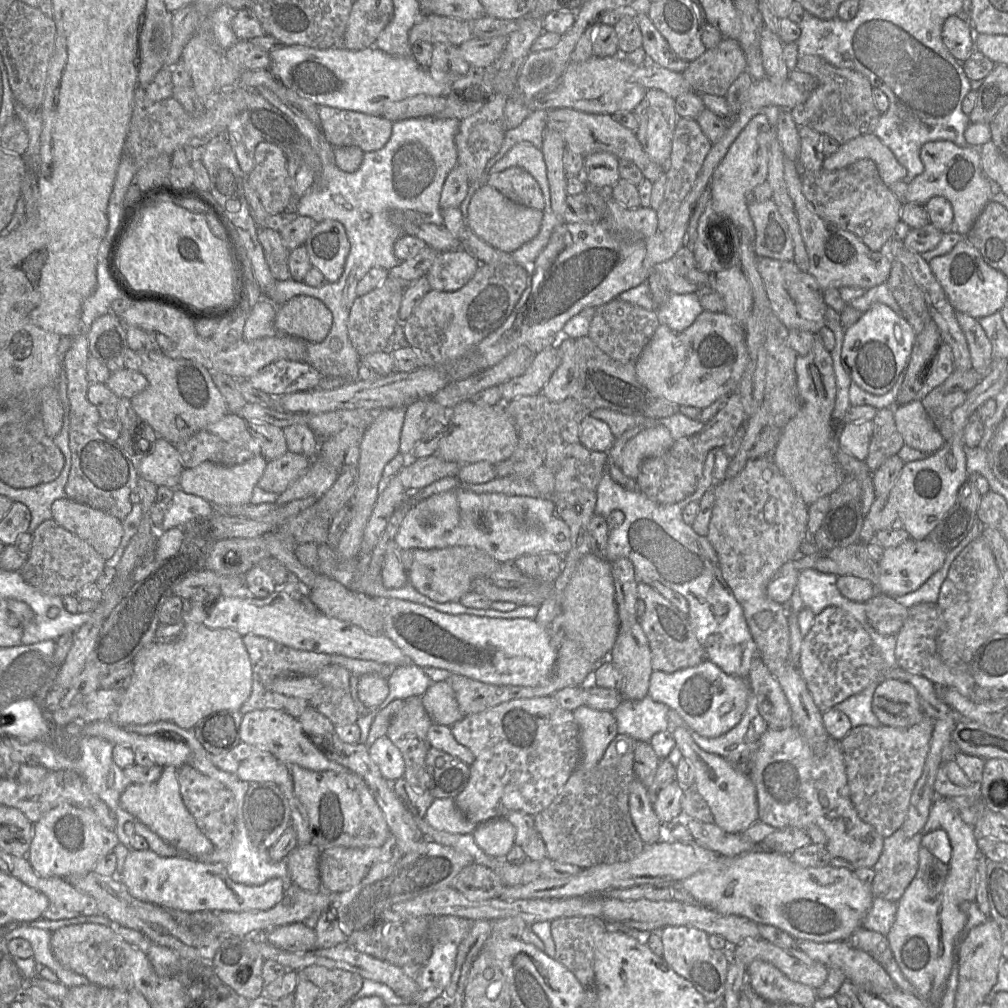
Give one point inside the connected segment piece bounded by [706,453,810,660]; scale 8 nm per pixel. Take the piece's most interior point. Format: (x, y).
(758, 522)

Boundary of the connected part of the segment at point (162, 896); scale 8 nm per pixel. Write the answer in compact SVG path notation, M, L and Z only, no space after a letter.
M129 850L123 870L117 878L133 898L170 911L268 910L282 899L286 891L281 878L269 879L259 886L247 886L232 881L223 863L204 863L194 858L162 857L151 850Z

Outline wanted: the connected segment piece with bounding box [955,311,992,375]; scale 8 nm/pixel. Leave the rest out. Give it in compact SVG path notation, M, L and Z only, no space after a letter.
M956 311L956 319L962 329L970 351L972 368L985 375L992 363L992 345L978 319Z

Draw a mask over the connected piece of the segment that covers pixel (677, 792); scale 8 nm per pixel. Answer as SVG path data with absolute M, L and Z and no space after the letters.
M676 780L657 790L653 810L664 827L681 820L681 803L685 791Z

